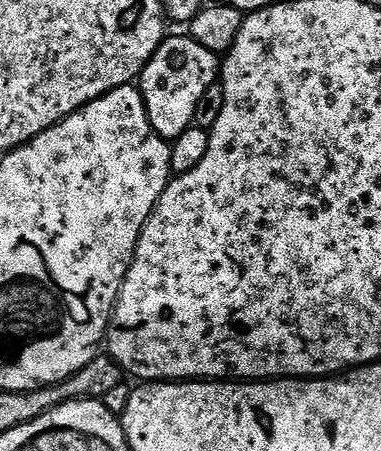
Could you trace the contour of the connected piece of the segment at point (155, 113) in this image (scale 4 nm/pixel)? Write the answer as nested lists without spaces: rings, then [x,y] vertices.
[[[190,34],[168,35],[161,42],[137,81],[149,122],[161,139],[173,142],[194,125],[201,97],[205,95],[205,90],[209,90],[209,86],[217,82],[220,72],[220,57],[205,50],[205,46],[201,46],[201,42],[194,40]]]

